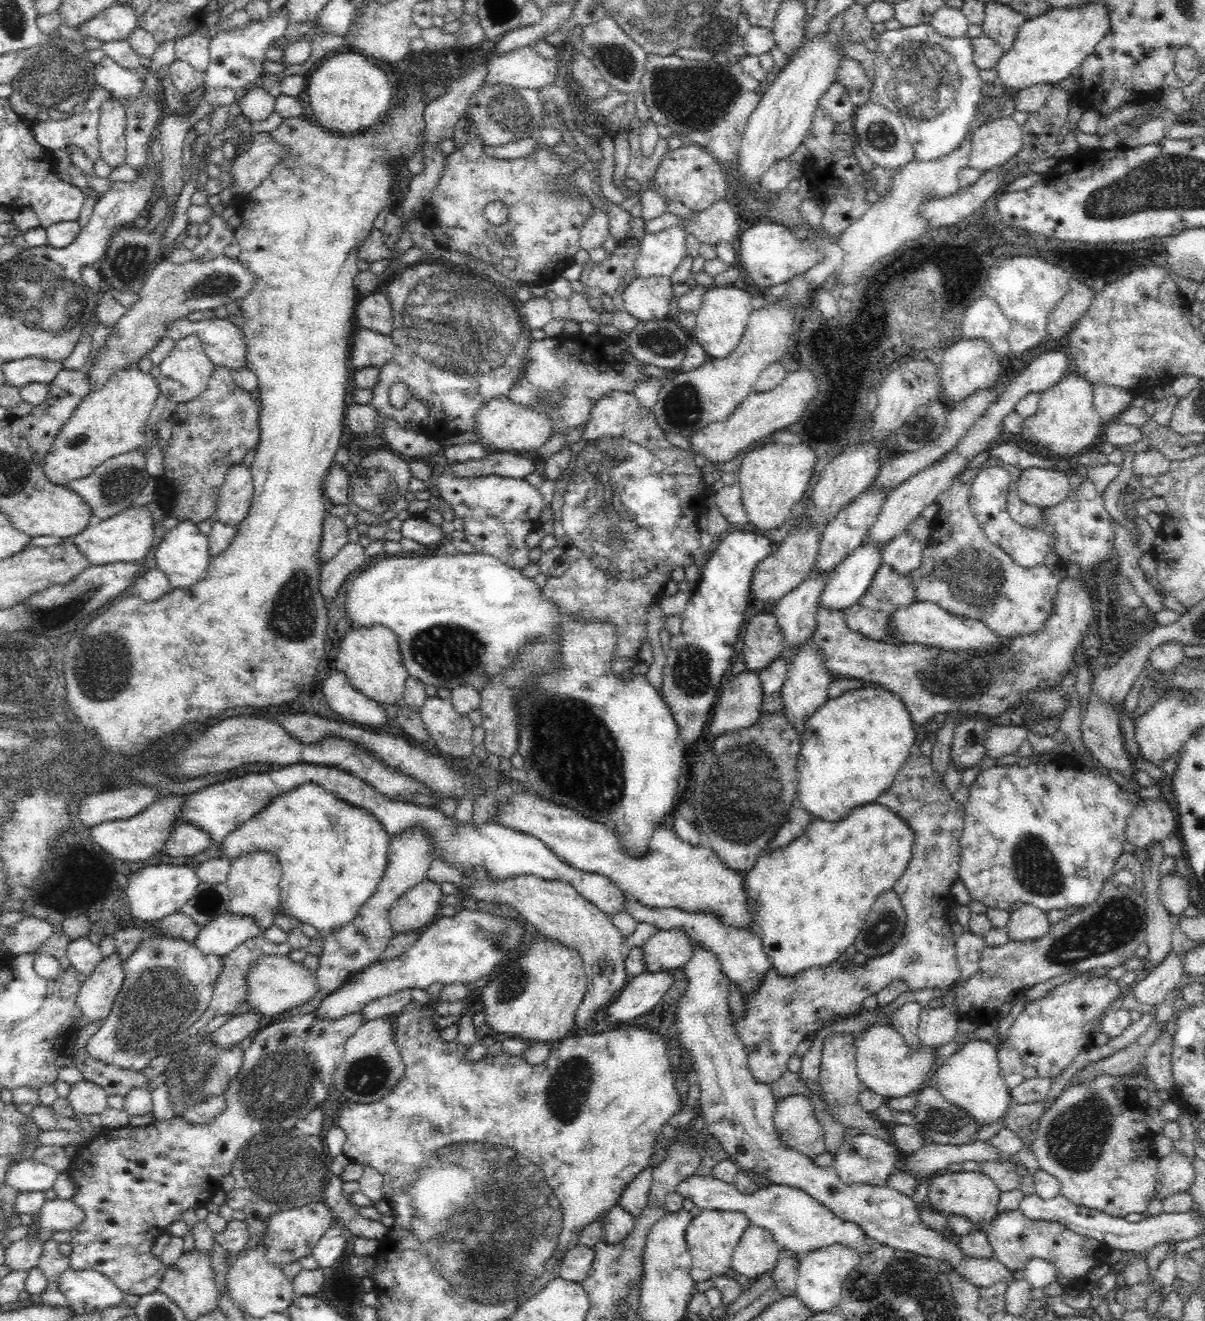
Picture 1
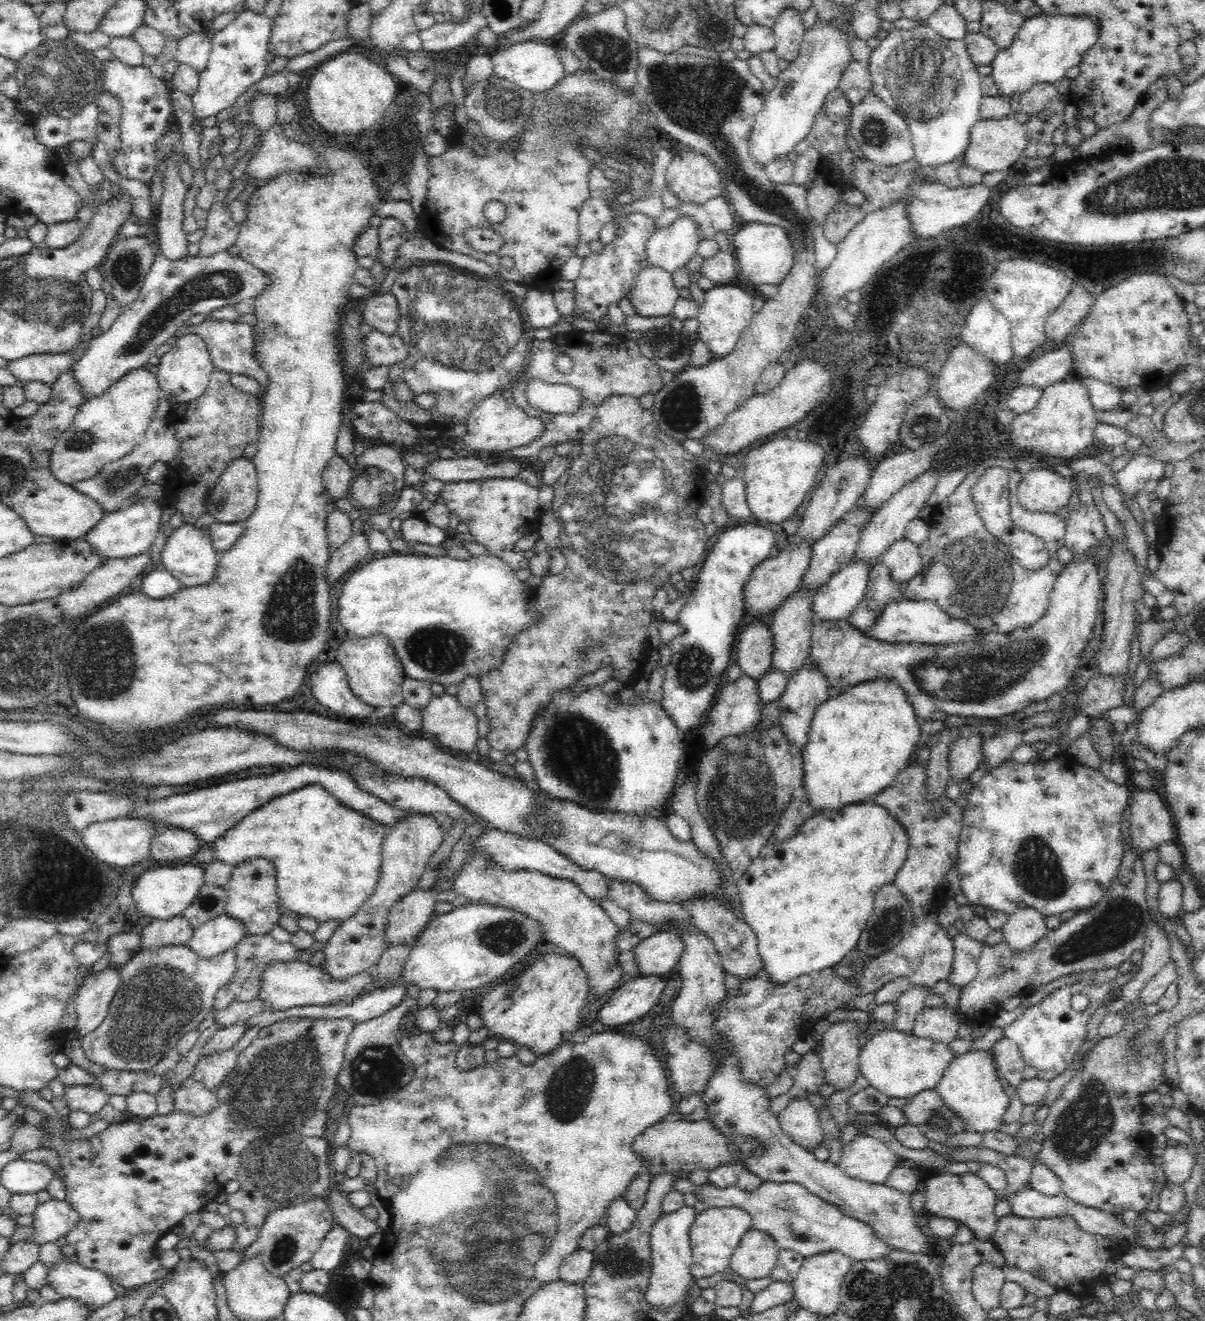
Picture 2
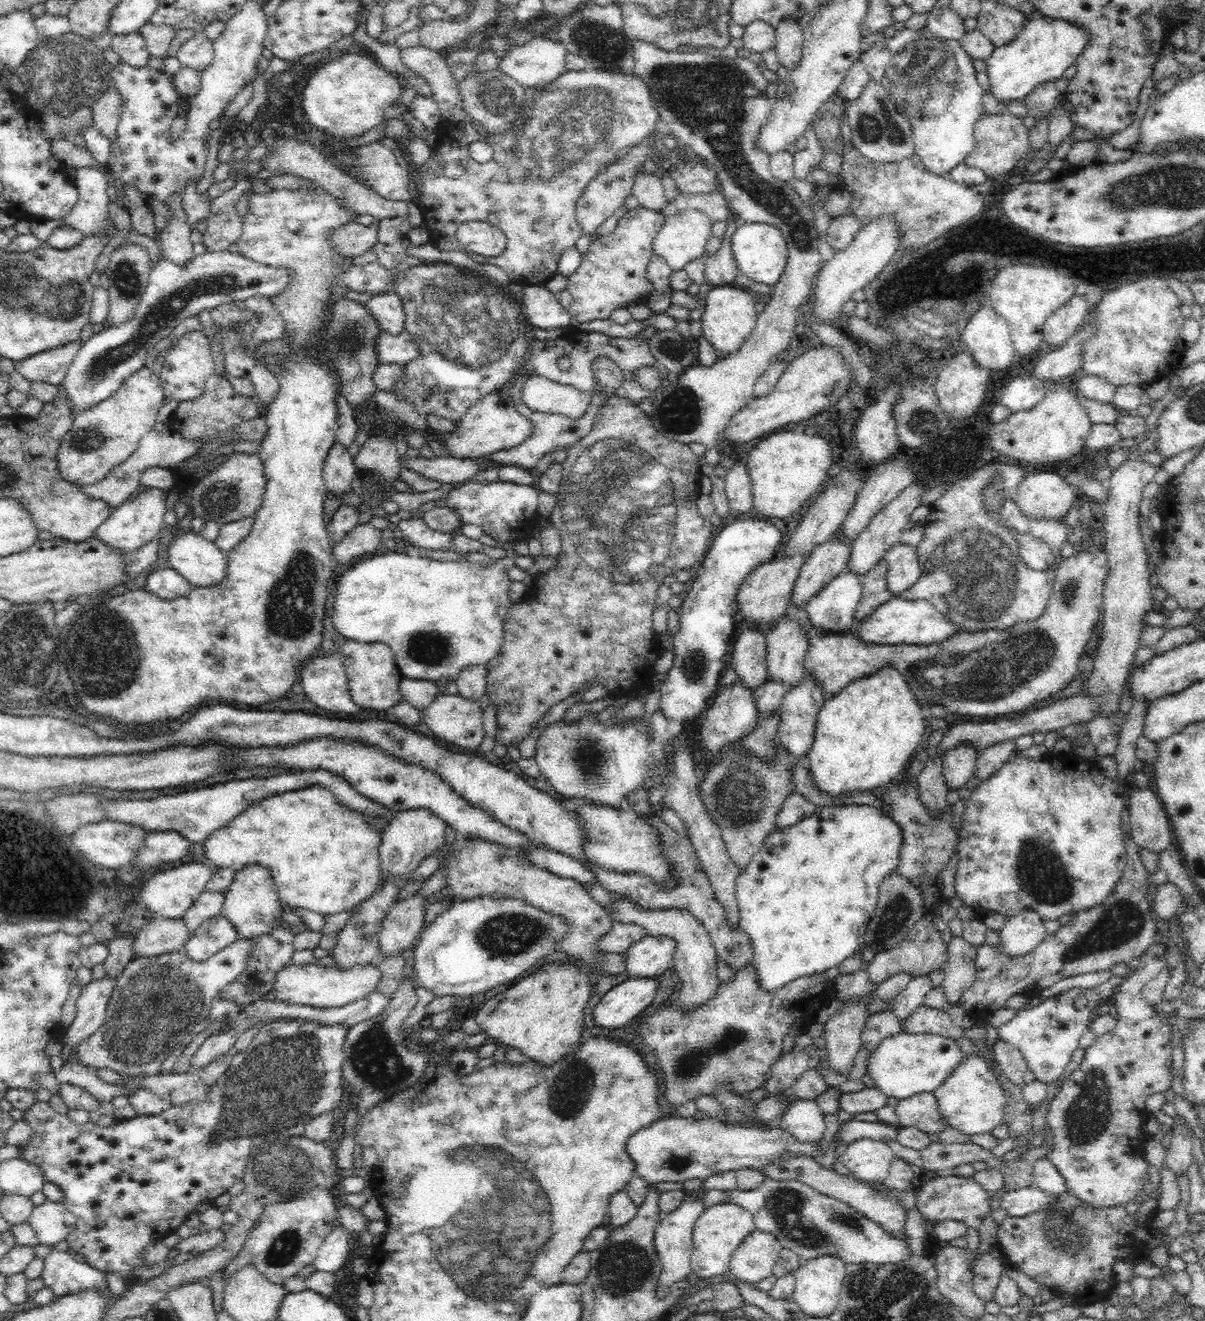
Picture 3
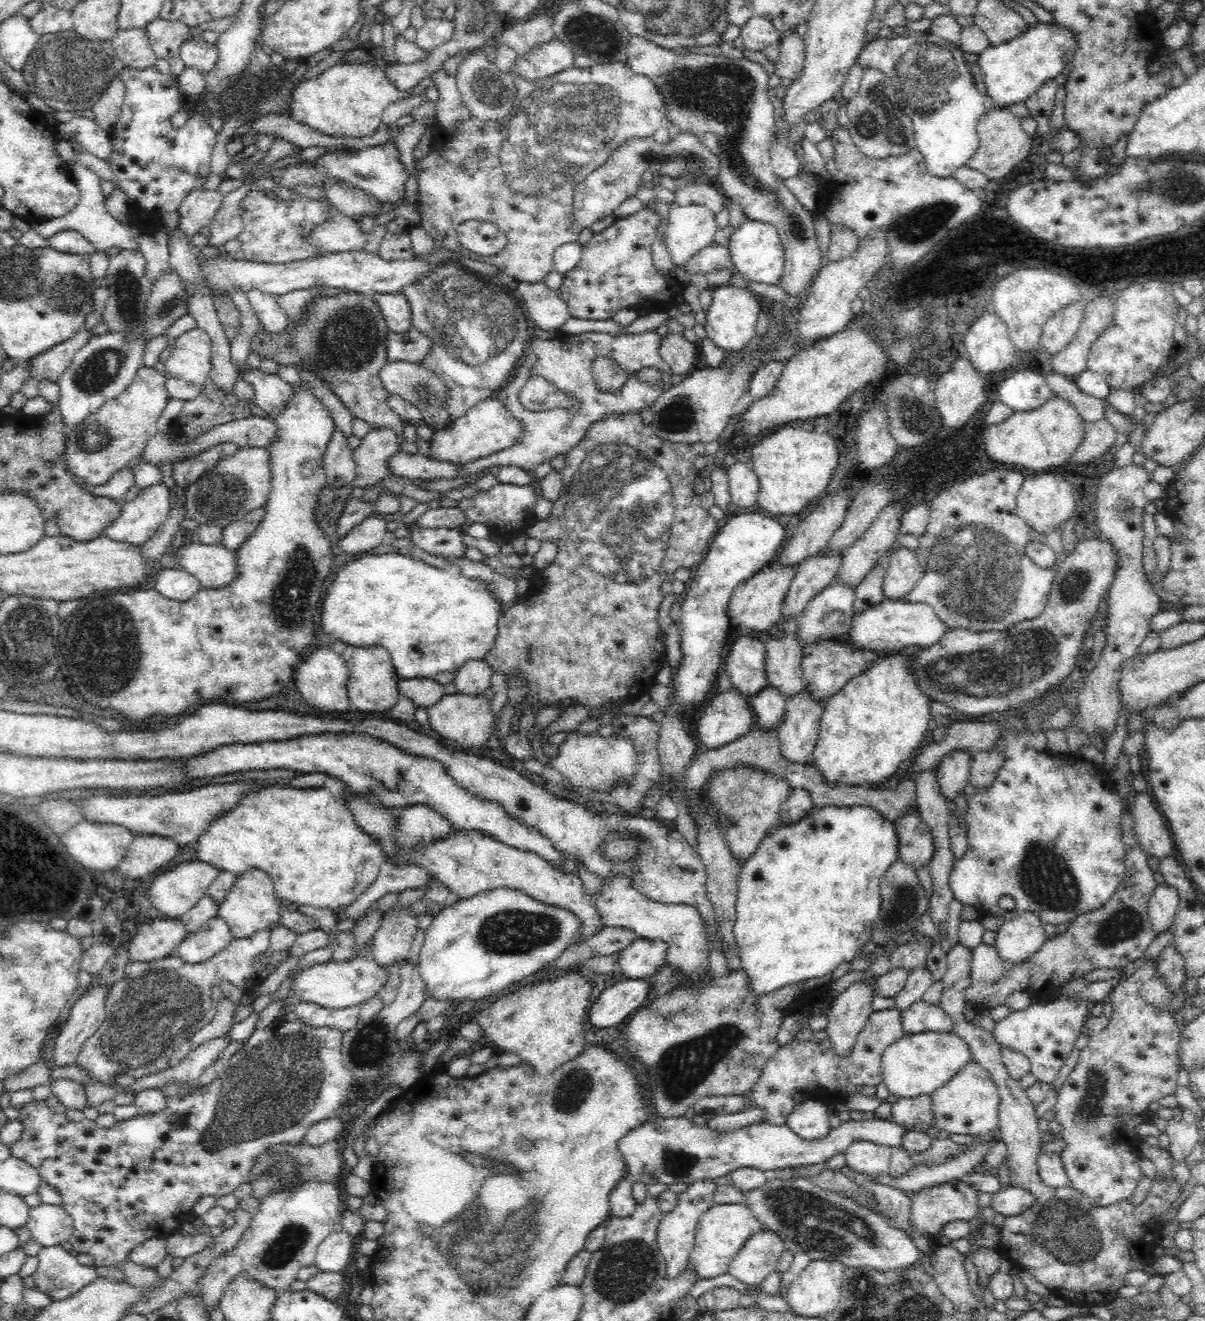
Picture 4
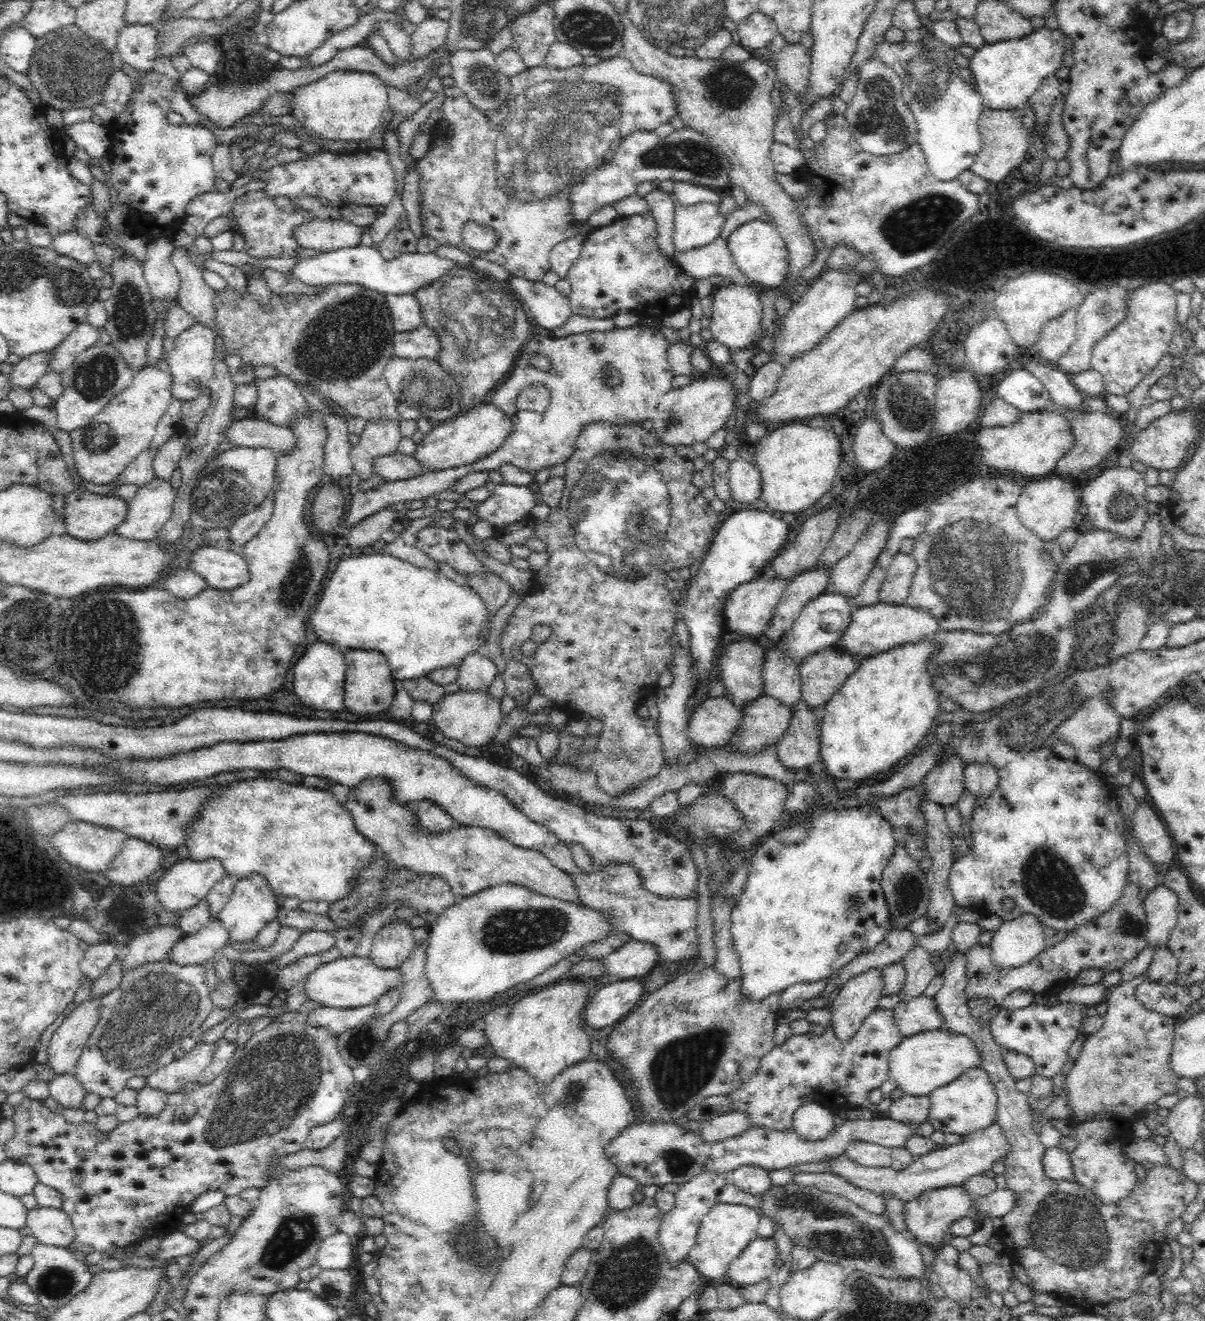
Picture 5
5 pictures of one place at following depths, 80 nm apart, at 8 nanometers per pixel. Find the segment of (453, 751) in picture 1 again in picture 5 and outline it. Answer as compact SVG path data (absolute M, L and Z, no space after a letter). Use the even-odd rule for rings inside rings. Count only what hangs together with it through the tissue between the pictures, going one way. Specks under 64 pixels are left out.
M459 691L446 694L440 703L433 704L431 726L436 726L447 739L458 740L464 746L484 746L493 740L501 720L501 700L484 691Z

